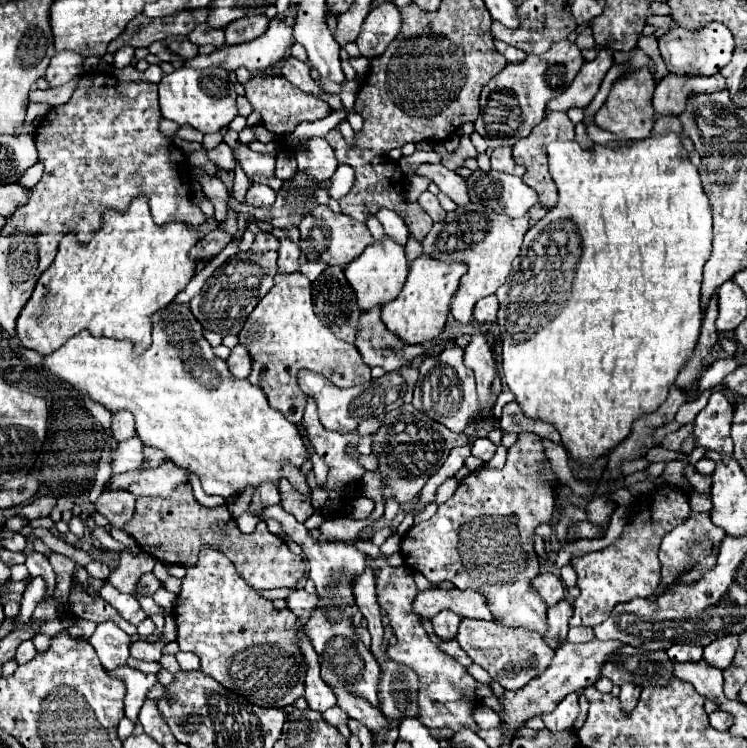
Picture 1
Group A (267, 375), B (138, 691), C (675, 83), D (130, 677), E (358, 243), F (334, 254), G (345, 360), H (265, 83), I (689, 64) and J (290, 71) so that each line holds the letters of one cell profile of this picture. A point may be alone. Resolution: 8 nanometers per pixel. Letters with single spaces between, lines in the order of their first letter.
A G
B D
C
E F
H
I
J

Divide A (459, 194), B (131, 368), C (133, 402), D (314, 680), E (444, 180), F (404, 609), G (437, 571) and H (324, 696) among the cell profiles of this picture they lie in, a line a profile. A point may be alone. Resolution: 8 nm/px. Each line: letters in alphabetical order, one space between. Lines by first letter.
A E
B C
D H
F
G

